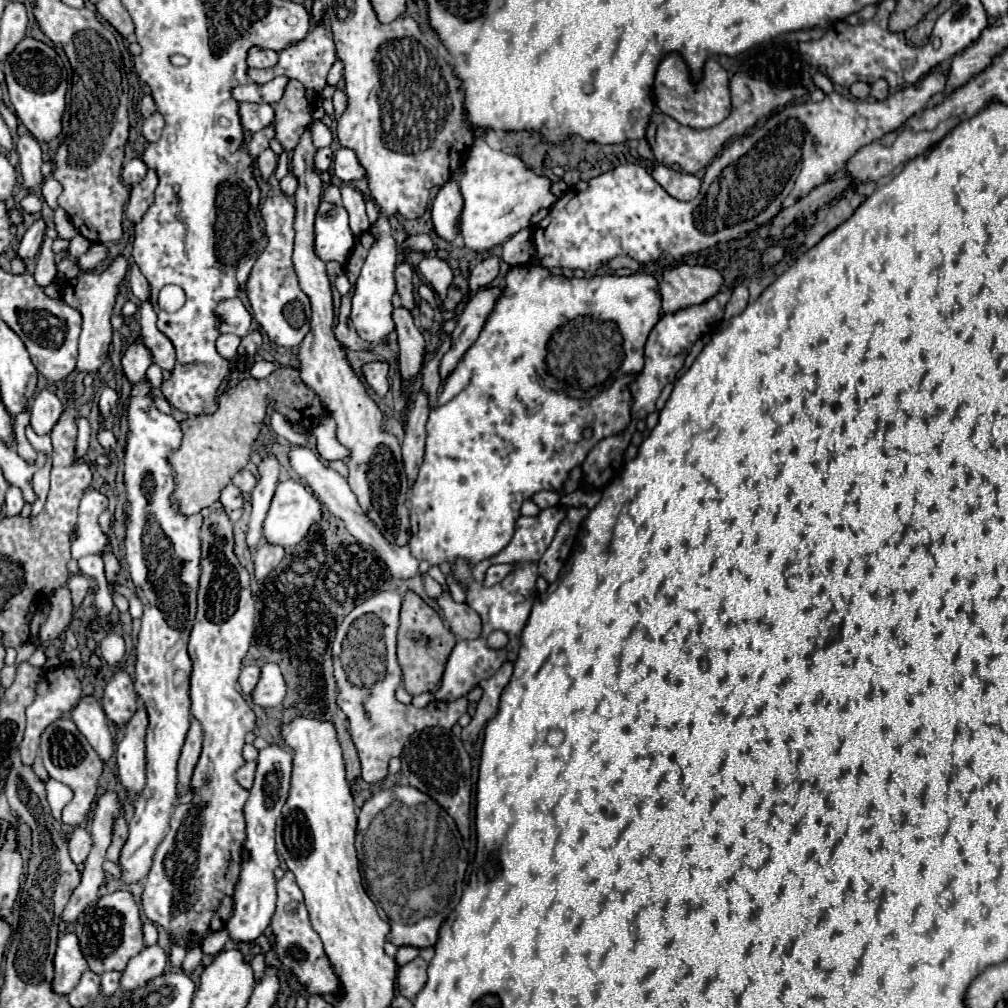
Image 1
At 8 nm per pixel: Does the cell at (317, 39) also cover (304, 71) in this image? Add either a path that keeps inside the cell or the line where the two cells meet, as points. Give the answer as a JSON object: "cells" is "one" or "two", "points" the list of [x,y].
{"cells":"one","points":[[317,48],[293,65]]}

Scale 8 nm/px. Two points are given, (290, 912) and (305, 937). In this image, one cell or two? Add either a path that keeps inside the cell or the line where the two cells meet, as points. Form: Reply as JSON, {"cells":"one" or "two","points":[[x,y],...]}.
{"cells":"one","points":[[298,926]]}

